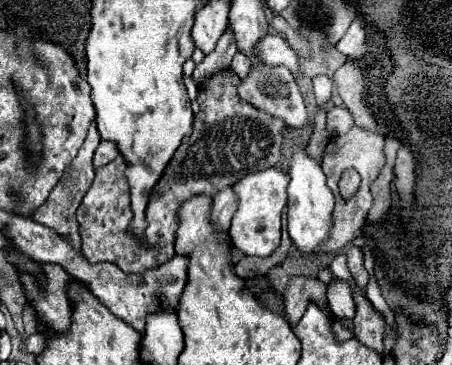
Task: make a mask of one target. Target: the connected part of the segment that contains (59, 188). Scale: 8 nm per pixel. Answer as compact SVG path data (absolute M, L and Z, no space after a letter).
M92 121L90 127L88 127L88 137L86 137L82 149L78 151L78 155L74 157L74 161L64 169L64 175L60 177L58 185L50 191L50 197L46 199L46 203L32 213L32 219L34 219L34 221L38 221L38 223L42 223L42 225L46 225L46 227L52 227L54 231L58 231L60 235L64 235L66 239L70 239L72 247L80 247L76 209L80 207L82 197L86 195L88 187L92 185L92 179L94 179L92 157L94 157L94 151L96 151L98 145L100 145L100 133L98 133L98 129L96 129L96 121Z

